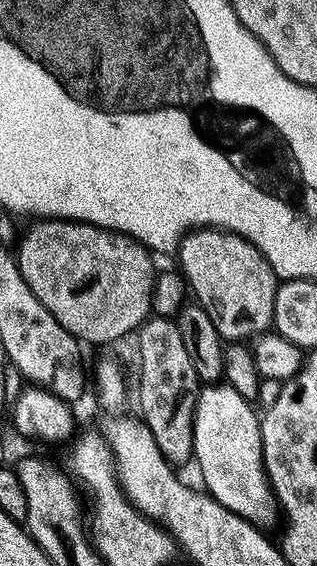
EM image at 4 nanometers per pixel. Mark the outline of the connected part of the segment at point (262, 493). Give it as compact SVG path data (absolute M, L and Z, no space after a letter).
M205 386L196 402L192 453L194 463L200 466L200 475L204 478L203 490L238 517L261 529L268 529L278 519L278 504L264 472L260 420L257 408L234 388Z

